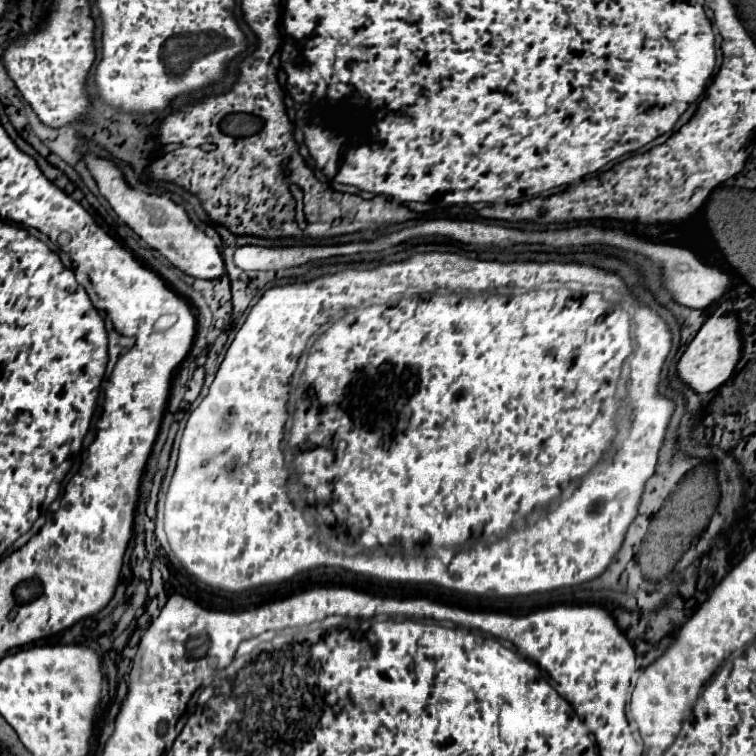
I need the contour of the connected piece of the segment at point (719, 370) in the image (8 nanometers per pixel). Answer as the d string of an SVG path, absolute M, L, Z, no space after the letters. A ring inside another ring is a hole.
M720 308L718 314L710 316L704 322L704 326L698 330L694 340L688 344L688 348L680 356L676 364L676 376L696 394L708 394L712 390L718 390L724 382L728 382L740 356L742 356L742 338L738 332L736 314L726 314L726 310Z

